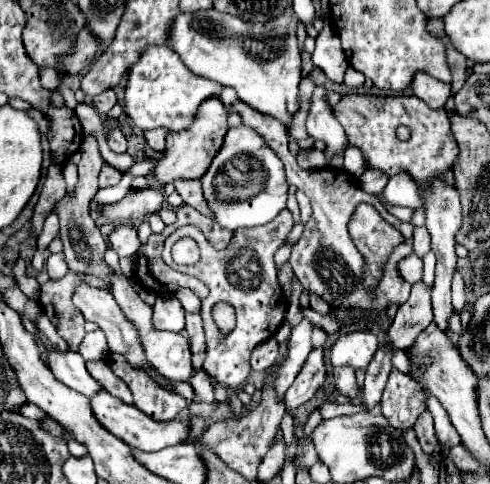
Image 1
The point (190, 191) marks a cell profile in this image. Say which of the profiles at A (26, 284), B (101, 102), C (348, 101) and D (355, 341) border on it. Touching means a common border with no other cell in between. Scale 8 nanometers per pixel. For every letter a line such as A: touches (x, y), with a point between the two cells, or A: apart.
A: apart
B: apart
C: apart
D: apart

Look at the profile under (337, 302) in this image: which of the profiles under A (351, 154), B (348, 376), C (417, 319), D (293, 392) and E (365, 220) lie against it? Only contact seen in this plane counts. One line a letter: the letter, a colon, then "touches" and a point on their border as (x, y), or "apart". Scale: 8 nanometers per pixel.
A: touches (349, 174)
B: apart
C: touches (408, 296)
D: apart
E: touches (360, 251)

